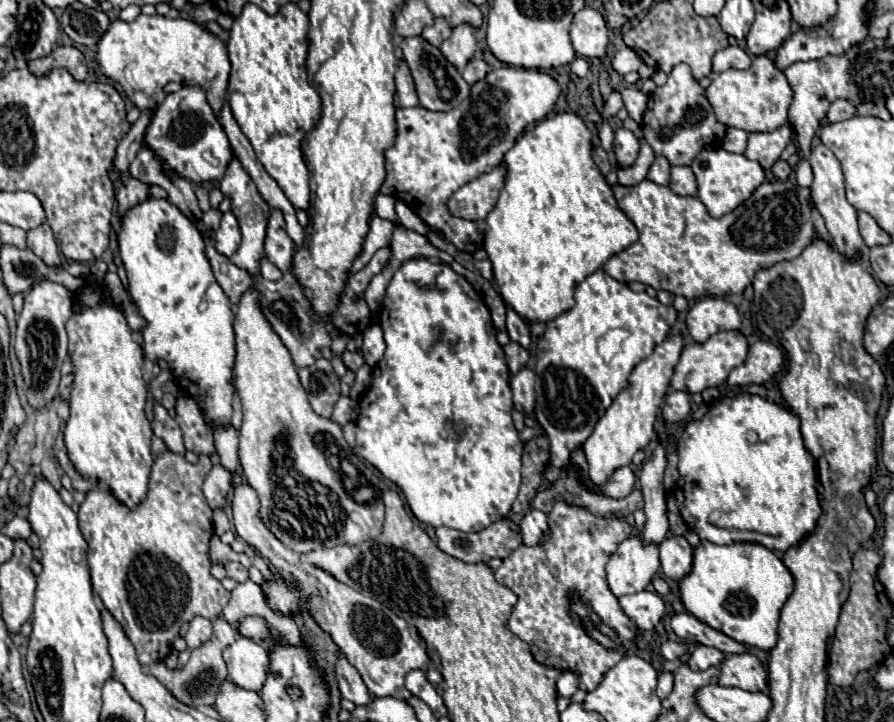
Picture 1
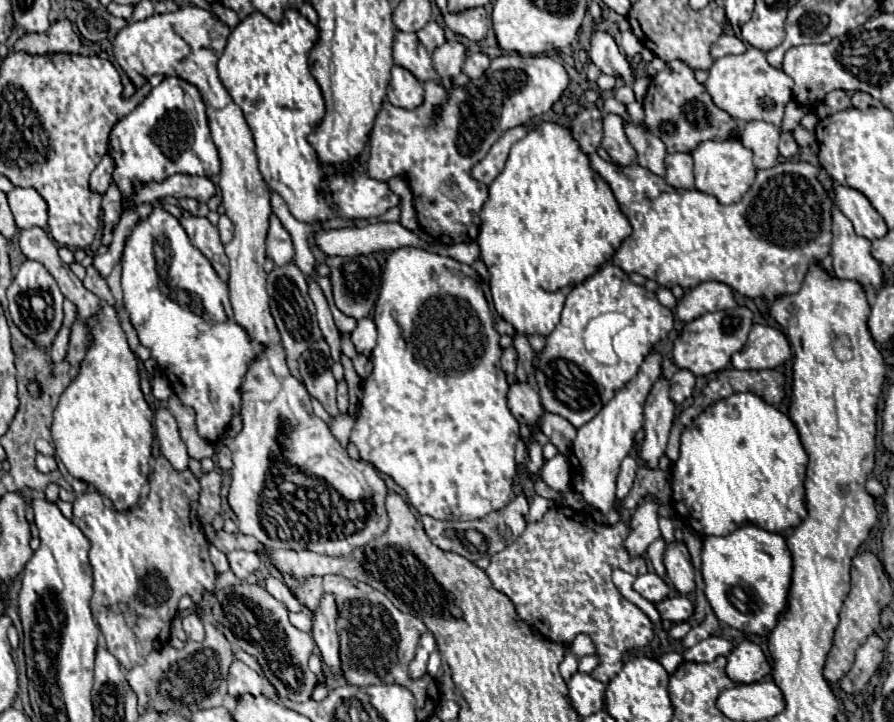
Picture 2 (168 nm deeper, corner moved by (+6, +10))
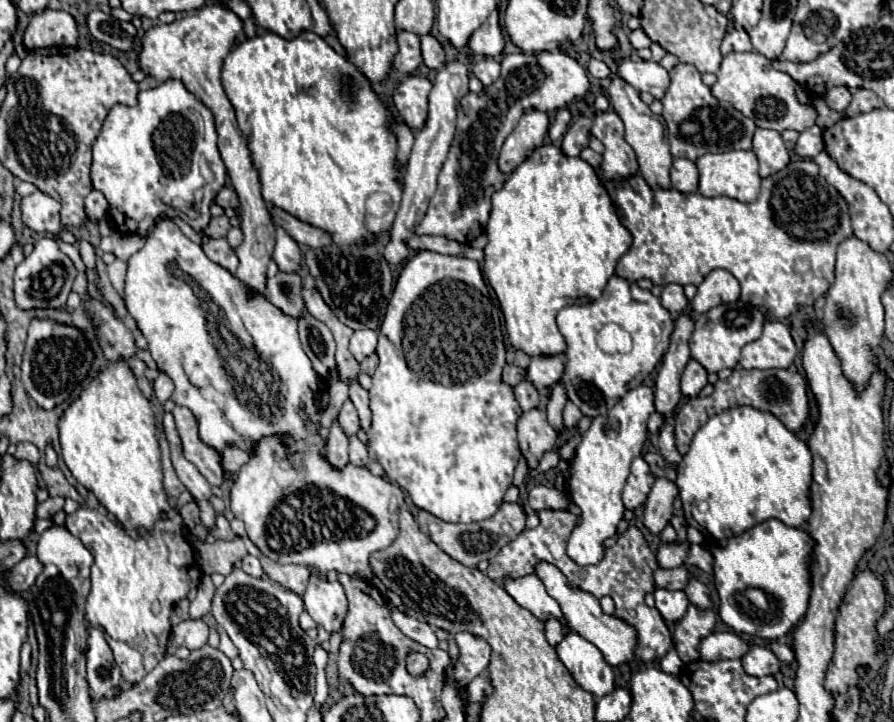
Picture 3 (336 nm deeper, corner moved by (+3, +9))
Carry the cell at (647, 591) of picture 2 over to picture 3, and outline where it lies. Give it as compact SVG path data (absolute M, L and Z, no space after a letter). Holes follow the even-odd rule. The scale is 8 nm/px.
M659 567L653 573L655 587L657 589L669 589L669 591L685 589L689 577L691 577L691 571L687 567L677 567L677 569L663 569L663 567Z

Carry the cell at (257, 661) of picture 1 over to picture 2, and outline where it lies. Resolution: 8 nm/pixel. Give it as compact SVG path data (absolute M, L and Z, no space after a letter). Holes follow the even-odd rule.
M240 660L232 662L230 674L228 674L228 694L232 698L244 696L244 694L260 696L262 688L264 688L264 678L262 676L258 676L254 670L250 670Z

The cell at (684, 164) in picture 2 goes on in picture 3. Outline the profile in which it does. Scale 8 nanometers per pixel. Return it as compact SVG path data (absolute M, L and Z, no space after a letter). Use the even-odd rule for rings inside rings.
M675 159L671 167L671 187L681 193L695 193L699 183L699 173L693 161Z

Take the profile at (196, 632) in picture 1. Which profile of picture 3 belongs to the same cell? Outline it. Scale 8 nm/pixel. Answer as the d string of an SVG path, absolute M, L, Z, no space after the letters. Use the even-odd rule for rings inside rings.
M201 619L181 621L171 631L167 651L175 653L179 645L185 645L187 649L201 649L203 645L207 645L207 637L209 637L209 627Z

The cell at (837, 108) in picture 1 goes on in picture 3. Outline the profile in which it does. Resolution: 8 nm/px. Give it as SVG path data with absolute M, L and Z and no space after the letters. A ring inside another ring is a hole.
M833 87L825 95L825 103L827 103L829 109L843 113L849 107L849 103L851 103L851 93L847 91L847 87Z

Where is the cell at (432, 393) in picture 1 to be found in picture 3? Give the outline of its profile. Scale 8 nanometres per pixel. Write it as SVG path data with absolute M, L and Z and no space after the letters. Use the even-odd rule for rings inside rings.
M417 251L413 257L407 259L397 277L379 333L379 365L373 373L373 387L369 389L373 419L367 431L367 451L371 459L381 463L389 481L403 487L419 509L447 523L477 523L489 519L499 509L521 457L515 429L521 407L513 397L513 387L501 379L505 345L499 309L495 313L477 261L429 251ZM415 295L423 295L423 299L439 297L441 301L429 301L435 305L417 301L415 315Z

